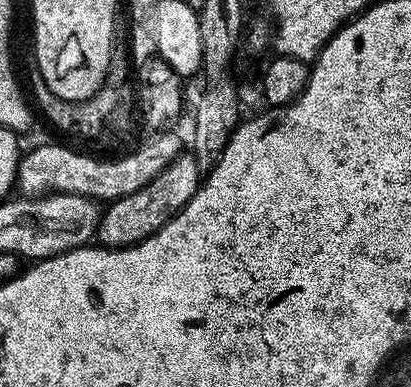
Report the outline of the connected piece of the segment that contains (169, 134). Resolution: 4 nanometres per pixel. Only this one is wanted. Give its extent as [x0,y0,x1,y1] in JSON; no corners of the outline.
[17,131,185,203]

